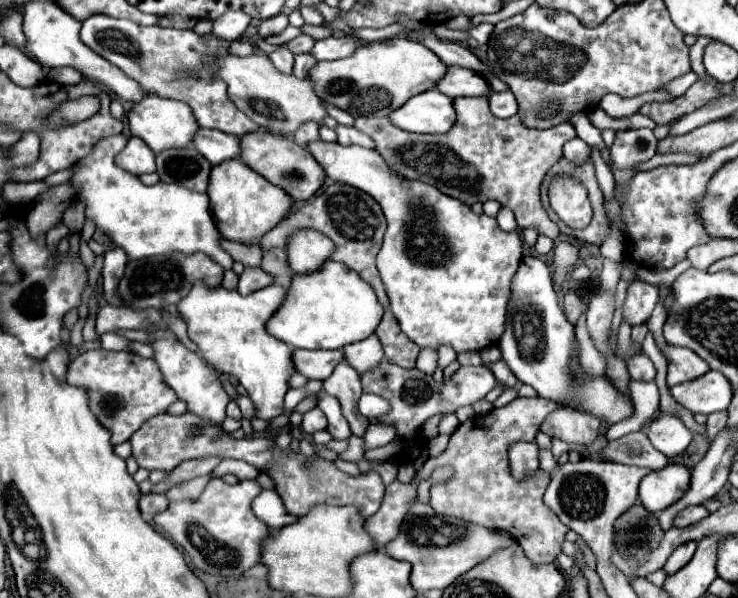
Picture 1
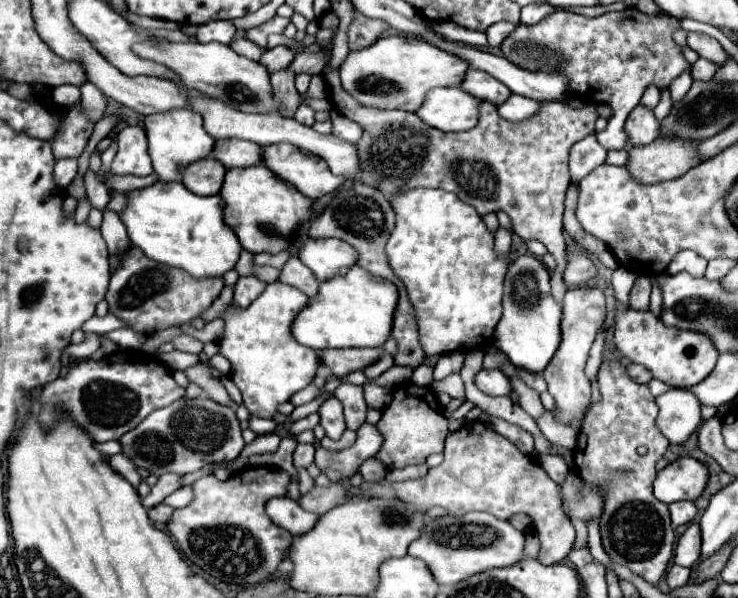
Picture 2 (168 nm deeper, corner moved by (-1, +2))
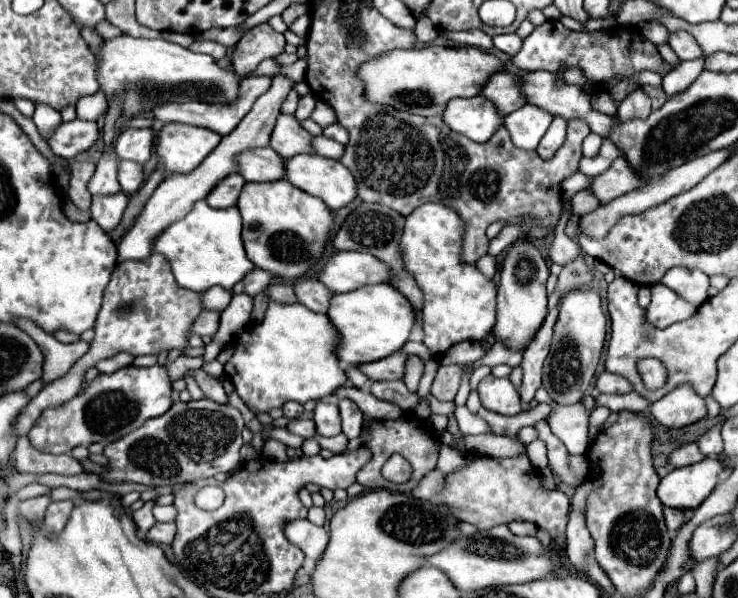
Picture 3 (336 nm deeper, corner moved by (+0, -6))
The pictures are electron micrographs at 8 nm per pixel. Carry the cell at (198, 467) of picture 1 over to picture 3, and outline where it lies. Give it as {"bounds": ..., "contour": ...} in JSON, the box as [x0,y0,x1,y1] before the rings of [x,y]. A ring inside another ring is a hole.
{"bounds":[132,499,156,535],"contour":[[[152,499],[152,501],[146,501],[142,509],[138,509],[138,511],[132,513],[132,519],[134,519],[140,535],[146,535],[146,531],[156,523],[156,521],[154,521],[154,515],[152,515],[152,507],[154,507],[154,505],[156,505],[154,499]]]}

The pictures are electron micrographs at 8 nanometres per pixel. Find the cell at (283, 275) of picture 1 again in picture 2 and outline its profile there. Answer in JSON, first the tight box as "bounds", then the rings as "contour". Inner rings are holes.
{"bounds":[279,257,319,297],"contour":[[[291,257],[283,269],[281,269],[281,277],[279,277],[281,283],[287,283],[291,287],[297,287],[299,291],[303,291],[307,297],[315,297],[317,295],[317,289],[319,289],[319,281],[317,277],[313,277],[313,271],[309,271],[301,259],[297,257]]]}

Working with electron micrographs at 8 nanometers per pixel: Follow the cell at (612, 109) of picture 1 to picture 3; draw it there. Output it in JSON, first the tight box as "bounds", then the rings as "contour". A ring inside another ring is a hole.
{"bounds":[664,61,704,97],"contour":[[[682,61],[678,67],[674,67],[668,75],[664,75],[664,91],[668,97],[672,97],[674,93],[686,89],[686,85],[692,83],[692,79],[696,79],[704,69],[704,61]]]}

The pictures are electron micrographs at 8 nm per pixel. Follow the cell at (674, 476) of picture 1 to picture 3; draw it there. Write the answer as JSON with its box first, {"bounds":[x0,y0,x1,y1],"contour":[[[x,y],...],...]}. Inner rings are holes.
{"bounds":[658,459,722,509],"contour":[[[718,459],[678,467],[660,479],[658,499],[666,507],[696,509],[712,493],[720,471],[722,463]]]}

